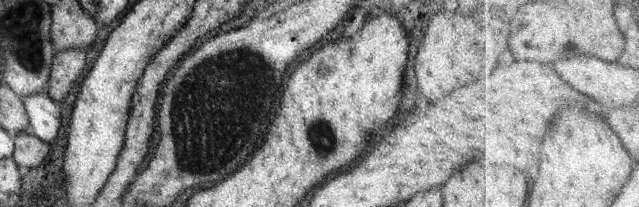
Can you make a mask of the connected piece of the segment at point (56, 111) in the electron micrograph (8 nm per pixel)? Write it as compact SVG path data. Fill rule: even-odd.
M44 91L34 93L30 96L24 96L23 104L29 117L29 132L45 143L52 143L60 131L61 103L54 101L52 98L50 98L50 96L48 96L47 92Z

